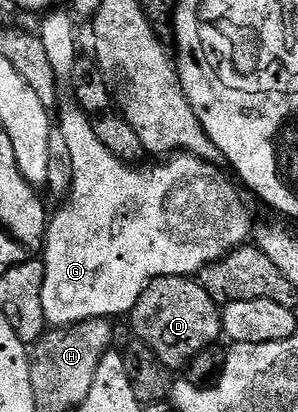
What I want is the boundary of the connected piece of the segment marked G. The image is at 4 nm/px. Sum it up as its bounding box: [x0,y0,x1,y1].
[41,108,251,328]

